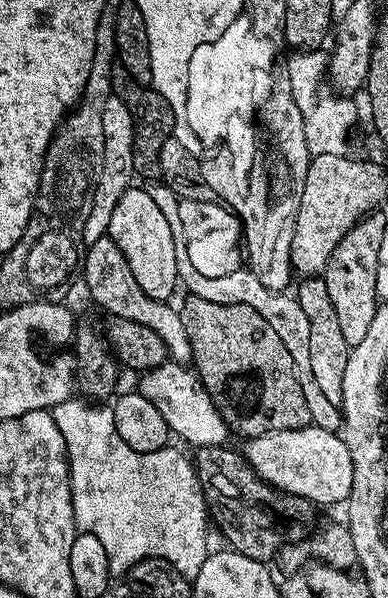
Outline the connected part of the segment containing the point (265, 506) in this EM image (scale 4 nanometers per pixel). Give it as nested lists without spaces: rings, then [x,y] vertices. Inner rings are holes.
[[[216,444],[197,448],[195,454],[197,481],[201,484],[206,505],[232,551],[269,562],[286,544],[296,543],[308,535],[316,511],[308,499],[266,484],[253,472],[244,455],[240,451],[232,452],[229,446]]]

